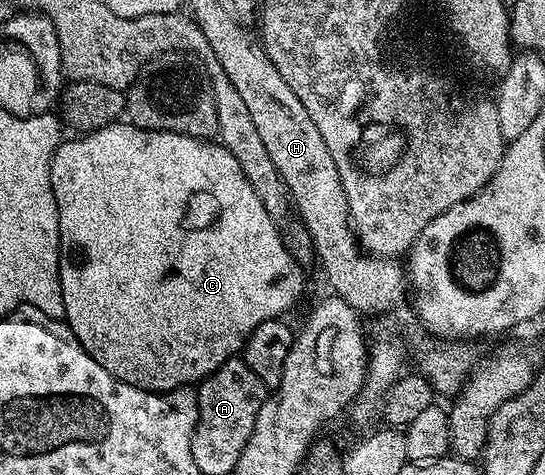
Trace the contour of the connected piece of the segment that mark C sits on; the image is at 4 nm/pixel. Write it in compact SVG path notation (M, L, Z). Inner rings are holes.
M130 121L110 123L108 127L89 131L75 138L79 139L71 139L68 143L67 140L60 142L51 157L51 184L53 185L53 197L57 201L57 213L59 214L59 276L61 277L61 293L65 297L65 313L67 314L65 322L71 326L83 348L113 377L117 377L134 387L143 387L146 391L171 391L175 387L198 384L206 379L208 375L212 375L222 363L236 358L242 352L244 345L247 344L247 338L253 333L253 329L257 329L257 325L261 325L261 321L286 316L286 311L291 311L298 305L299 298L303 295L303 271L299 268L298 261L291 256L290 249L279 247L282 245L283 239L276 230L278 229L277 223L266 212L261 197L254 192L254 185L246 179L237 157L227 151L224 146L215 141L194 139L188 135L173 133L172 131L146 131L140 127L134 127Z

